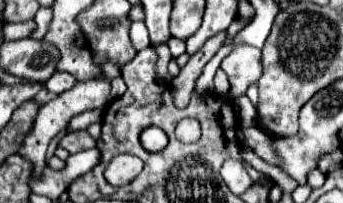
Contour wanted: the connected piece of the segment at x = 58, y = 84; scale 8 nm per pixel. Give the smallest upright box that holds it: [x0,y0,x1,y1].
[46,73,76,95]

